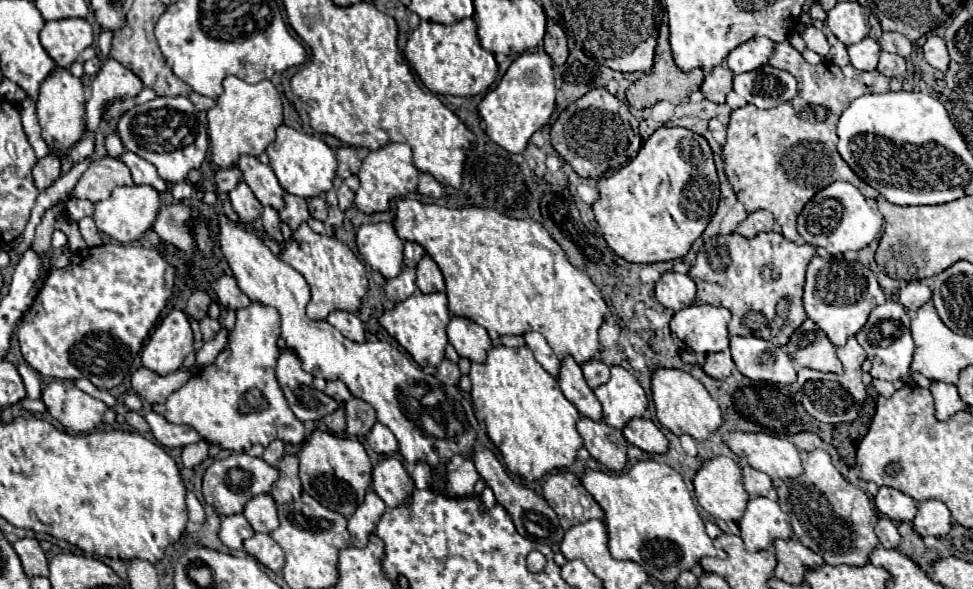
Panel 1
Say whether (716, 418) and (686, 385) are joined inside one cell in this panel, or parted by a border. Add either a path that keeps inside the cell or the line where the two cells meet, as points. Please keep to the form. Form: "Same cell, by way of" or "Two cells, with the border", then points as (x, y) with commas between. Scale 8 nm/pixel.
Same cell, by way of (701, 400)

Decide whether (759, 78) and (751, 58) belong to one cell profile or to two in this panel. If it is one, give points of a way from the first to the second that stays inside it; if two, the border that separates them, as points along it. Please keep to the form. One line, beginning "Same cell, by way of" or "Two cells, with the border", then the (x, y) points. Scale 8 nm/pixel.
Two cells, with the border (735, 74), (754, 71), (754, 69), (769, 64)

